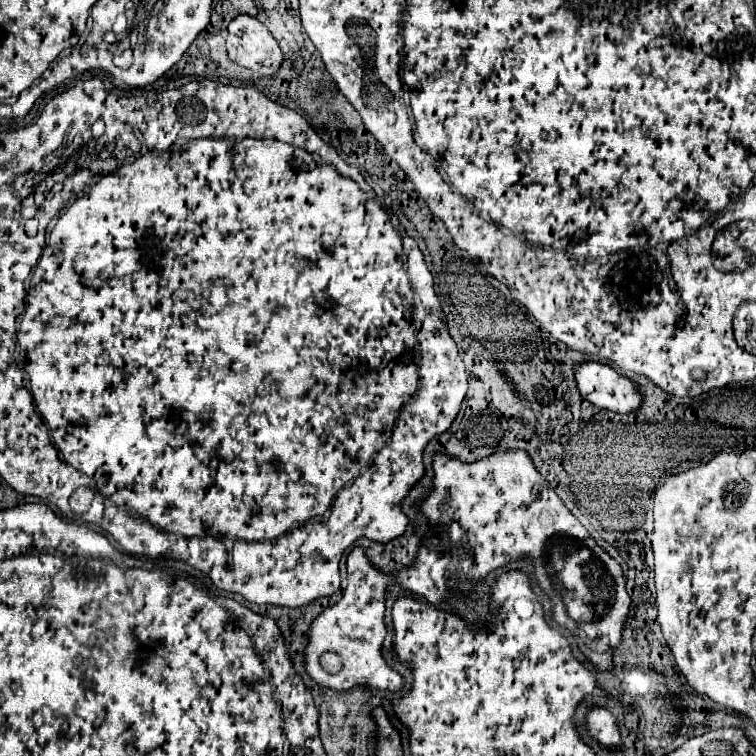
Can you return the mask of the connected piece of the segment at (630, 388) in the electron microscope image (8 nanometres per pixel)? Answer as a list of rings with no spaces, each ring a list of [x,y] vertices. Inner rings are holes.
[[[581,362],[573,368],[579,394],[611,412],[633,412],[641,406],[639,386],[603,362]]]

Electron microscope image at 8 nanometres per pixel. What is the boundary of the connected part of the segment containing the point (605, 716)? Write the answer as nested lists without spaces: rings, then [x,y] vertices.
[[[593,708],[589,712],[587,728],[589,728],[589,734],[593,738],[597,738],[607,748],[621,744],[621,736],[619,736],[619,730],[617,730],[613,714],[603,710],[603,708]]]

